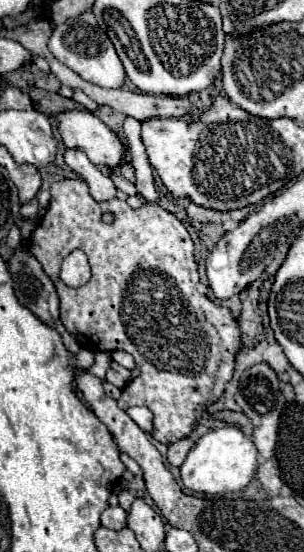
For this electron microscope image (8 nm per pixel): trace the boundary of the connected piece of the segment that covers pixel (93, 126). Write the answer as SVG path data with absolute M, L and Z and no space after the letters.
M88 110L58 114L58 130L64 144L86 152L92 164L118 168L124 160L124 142L120 136Z

